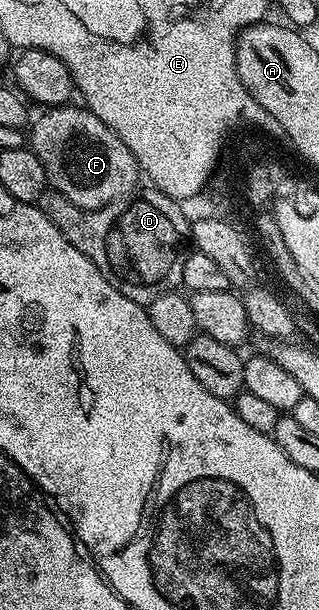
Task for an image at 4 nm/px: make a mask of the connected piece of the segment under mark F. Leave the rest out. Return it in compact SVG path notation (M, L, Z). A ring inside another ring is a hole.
M67 103L57 107L47 108L33 118L28 129L28 145L34 154L44 163L44 171L49 188L55 189L60 195L64 195L76 207L81 209L99 209L108 203L127 196L130 189L140 178L138 160L124 147L124 143L106 124L90 109L81 104Z

